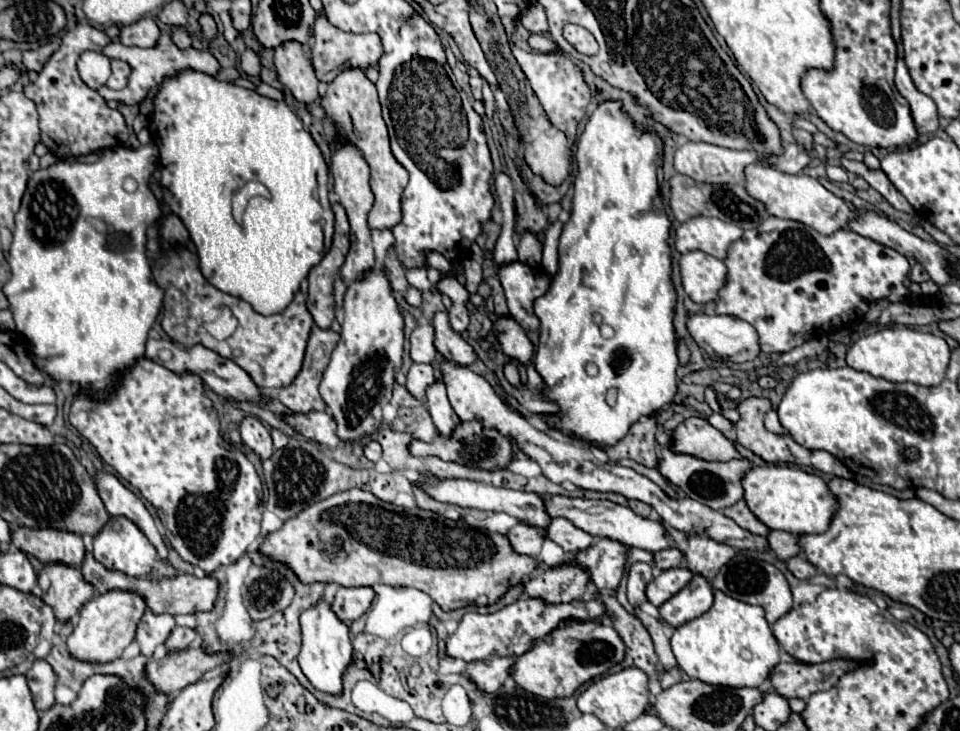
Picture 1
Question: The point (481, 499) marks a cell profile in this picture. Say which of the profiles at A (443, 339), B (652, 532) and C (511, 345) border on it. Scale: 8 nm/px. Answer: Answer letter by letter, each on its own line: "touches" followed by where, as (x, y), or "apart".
A: apart
B: touches (544, 508)
C: apart

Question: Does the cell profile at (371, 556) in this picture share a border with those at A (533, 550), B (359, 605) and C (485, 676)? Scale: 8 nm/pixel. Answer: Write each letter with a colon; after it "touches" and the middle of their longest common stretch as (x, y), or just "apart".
A: touches (516, 552)
B: touches (356, 586)
C: apart

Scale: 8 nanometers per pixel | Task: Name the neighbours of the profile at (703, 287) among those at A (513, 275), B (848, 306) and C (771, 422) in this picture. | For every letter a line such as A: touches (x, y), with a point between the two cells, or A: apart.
A: apart
B: touches (724, 280)
C: apart

